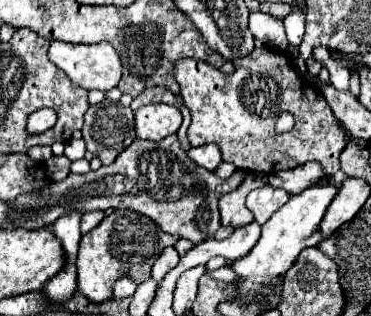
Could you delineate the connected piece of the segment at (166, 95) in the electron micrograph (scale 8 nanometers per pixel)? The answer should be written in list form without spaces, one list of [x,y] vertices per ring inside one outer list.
[[[152,87],[152,89],[146,89],[142,92],[142,95],[134,97],[132,105],[130,107],[136,107],[136,105],[148,105],[148,103],[170,103],[170,105],[180,105],[180,97],[170,93],[168,89],[164,87]]]

